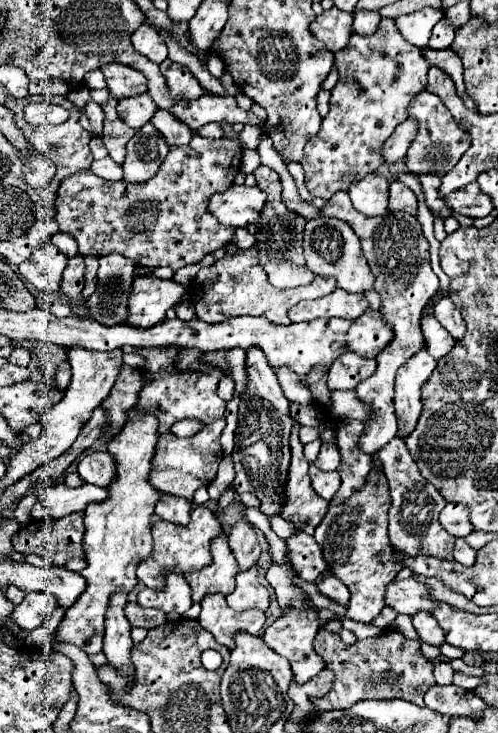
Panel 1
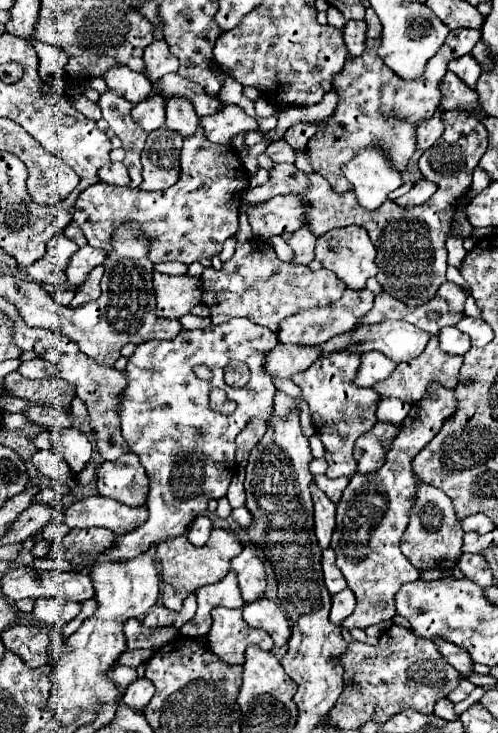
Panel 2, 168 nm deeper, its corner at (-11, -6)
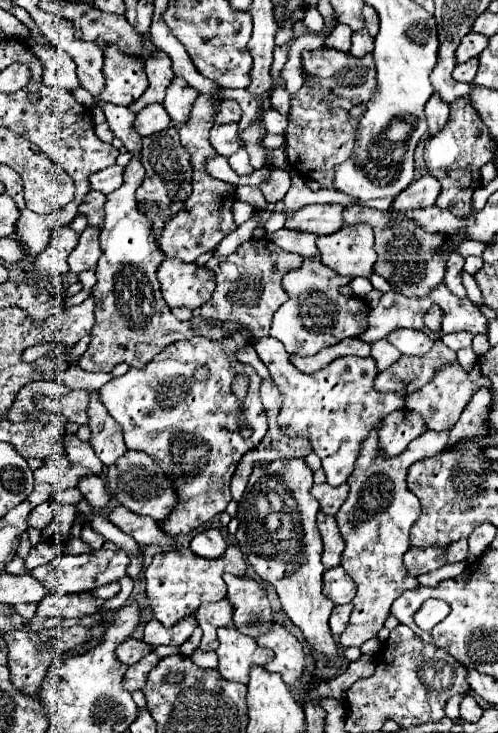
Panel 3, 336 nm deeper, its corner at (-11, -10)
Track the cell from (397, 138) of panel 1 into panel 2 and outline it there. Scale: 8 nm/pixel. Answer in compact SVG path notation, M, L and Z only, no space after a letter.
M435 110L435 114L429 120L421 120L417 124L417 150L427 150L435 144L435 140L443 134L443 120L441 110Z

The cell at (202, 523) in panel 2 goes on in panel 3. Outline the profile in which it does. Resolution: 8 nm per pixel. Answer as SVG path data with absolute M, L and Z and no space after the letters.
M207 528L195 534L191 540L191 550L203 558L219 558L225 552L225 546L227 542L219 528Z

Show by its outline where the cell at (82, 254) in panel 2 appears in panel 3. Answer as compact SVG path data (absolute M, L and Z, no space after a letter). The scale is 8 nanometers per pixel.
M87 226L79 238L77 248L69 256L71 274L81 274L83 270L95 270L101 254L103 252L99 248L99 230Z

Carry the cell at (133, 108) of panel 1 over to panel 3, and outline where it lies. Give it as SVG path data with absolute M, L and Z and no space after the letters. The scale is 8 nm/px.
M151 104L143 108L135 118L135 130L141 136L151 136L169 126L171 126L171 118L167 116L167 110L163 108L163 104Z

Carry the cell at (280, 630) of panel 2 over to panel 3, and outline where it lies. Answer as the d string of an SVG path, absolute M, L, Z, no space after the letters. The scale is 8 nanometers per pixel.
M271 622L271 630L255 640L259 646L267 646L275 652L265 670L279 672L287 686L293 686L305 670L305 652L301 642L279 622Z

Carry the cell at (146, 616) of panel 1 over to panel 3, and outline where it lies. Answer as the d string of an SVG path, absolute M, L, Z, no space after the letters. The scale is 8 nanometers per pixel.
M127 638L125 642L121 642L121 644L117 646L115 654L117 654L117 658L119 658L123 664L131 666L131 664L139 662L143 656L147 656L151 650L153 650L153 646L147 646L145 642L135 640L135 638Z

